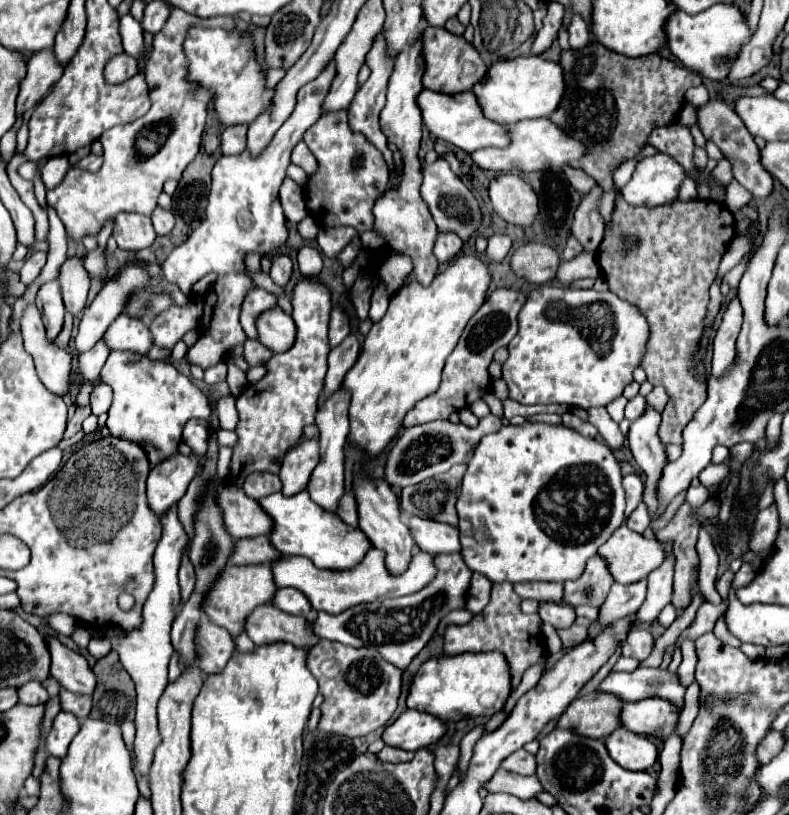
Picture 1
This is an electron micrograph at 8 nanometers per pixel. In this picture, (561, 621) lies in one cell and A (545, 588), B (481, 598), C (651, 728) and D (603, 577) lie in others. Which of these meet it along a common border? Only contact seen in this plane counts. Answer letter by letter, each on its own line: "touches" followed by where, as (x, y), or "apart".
A: touches (550, 600)
B: apart
C: apart
D: touches (567, 603)

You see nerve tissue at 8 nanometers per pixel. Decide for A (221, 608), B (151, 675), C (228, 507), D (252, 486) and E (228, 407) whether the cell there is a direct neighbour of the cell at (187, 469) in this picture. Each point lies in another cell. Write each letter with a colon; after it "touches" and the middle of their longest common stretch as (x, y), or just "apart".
A: apart
B: touches (169, 509)
C: apart
D: apart
E: apart

